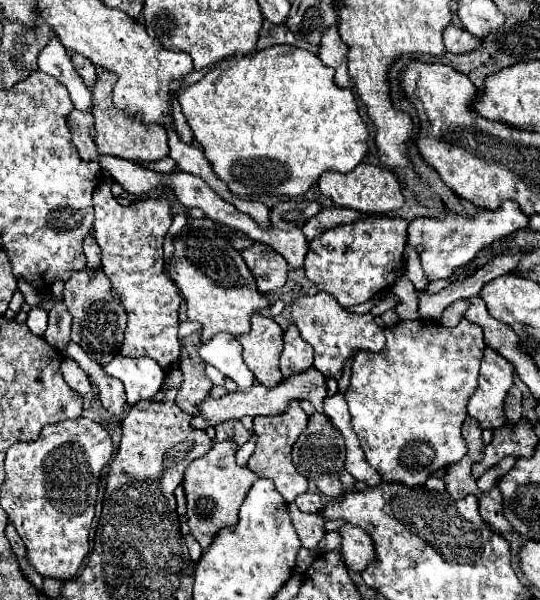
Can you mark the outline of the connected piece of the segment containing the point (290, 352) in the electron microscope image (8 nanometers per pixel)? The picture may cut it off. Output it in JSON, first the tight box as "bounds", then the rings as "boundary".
{"bounds":[281,326,313,376],"boundary":[[[289,326],[285,330],[283,340],[285,348],[281,352],[281,364],[287,364],[287,368],[281,368],[283,376],[291,376],[313,366],[313,348],[307,342],[303,342],[295,326]]]}

